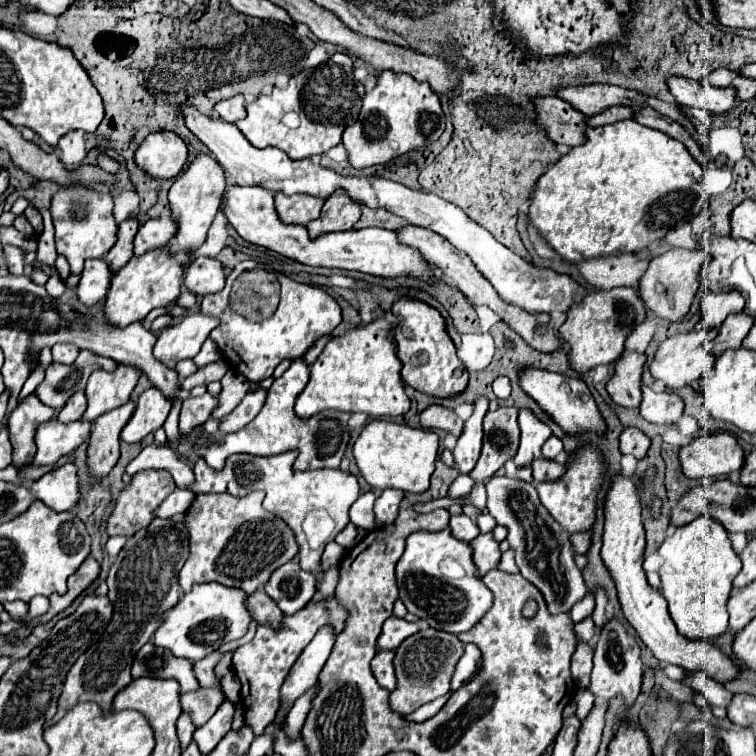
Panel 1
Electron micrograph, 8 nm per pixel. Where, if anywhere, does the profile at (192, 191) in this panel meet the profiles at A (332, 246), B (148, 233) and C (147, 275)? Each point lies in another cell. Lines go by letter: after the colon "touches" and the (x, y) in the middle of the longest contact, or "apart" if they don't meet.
A: touches (223, 196)
B: touches (175, 225)
C: touches (177, 252)

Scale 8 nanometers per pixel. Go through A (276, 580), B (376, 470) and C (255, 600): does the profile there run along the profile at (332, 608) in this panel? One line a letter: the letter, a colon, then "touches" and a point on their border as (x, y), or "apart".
A: touches (299, 610)
B: apart
C: touches (271, 626)

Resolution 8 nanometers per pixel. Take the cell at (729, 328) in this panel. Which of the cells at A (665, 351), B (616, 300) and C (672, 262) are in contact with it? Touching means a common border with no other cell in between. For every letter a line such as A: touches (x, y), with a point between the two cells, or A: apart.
A: touches (710, 341)
B: apart
C: apart

